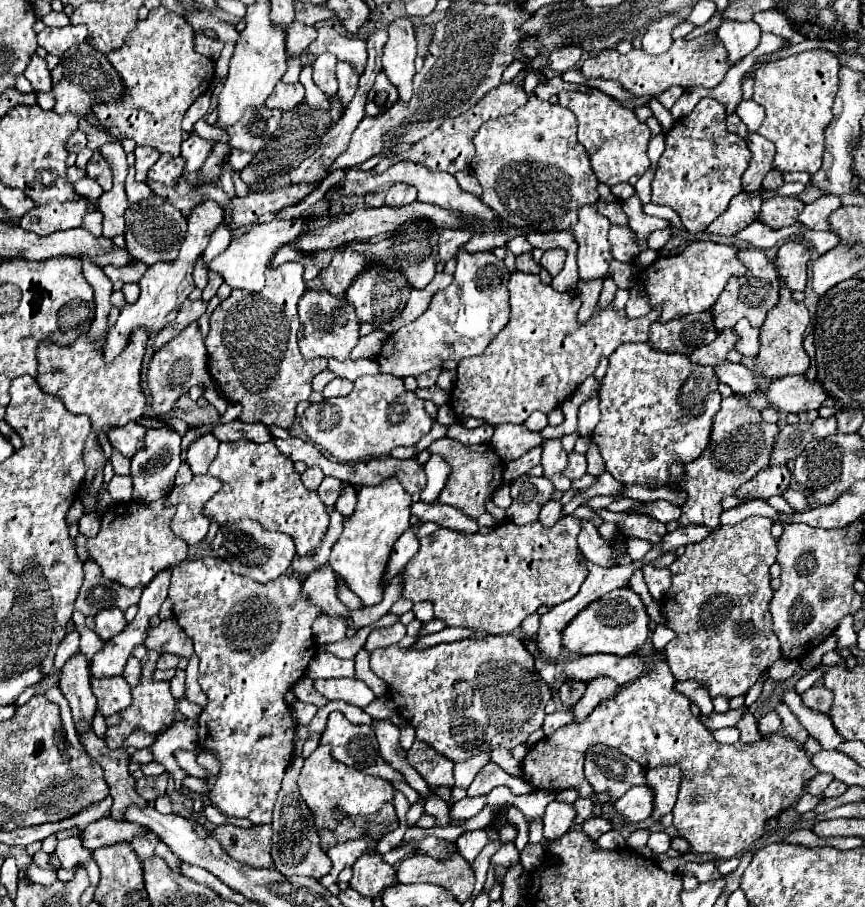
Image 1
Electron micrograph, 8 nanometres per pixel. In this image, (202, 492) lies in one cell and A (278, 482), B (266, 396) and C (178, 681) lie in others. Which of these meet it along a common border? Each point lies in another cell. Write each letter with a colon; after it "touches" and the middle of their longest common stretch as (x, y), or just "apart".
A: touches (212, 496)
B: apart
C: apart

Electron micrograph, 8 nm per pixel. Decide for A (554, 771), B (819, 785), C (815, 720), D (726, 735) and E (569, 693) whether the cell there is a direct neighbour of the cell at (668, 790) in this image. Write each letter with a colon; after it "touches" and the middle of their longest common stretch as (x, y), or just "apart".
A: touches (680, 780)
B: apart
C: apart
D: apart
E: apart

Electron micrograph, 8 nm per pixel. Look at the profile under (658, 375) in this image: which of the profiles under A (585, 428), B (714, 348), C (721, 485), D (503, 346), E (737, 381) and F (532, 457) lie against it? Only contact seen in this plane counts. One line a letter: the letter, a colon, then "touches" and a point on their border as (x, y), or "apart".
A: touches (599, 409)
B: touches (699, 363)
C: touches (705, 449)
D: touches (625, 344)
E: touches (716, 374)
F: apart

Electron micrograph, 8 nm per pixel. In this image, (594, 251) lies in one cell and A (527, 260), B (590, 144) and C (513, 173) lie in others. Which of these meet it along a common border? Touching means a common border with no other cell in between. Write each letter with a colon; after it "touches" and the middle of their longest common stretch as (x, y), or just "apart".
A: apart
B: apart
C: touches (577, 214)

